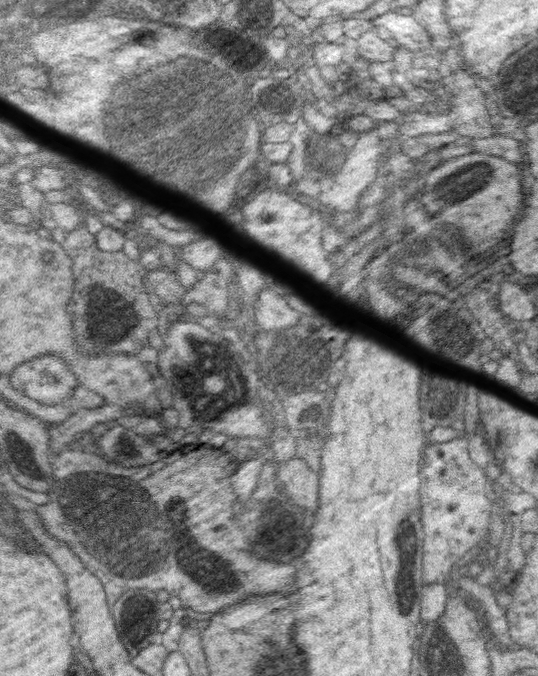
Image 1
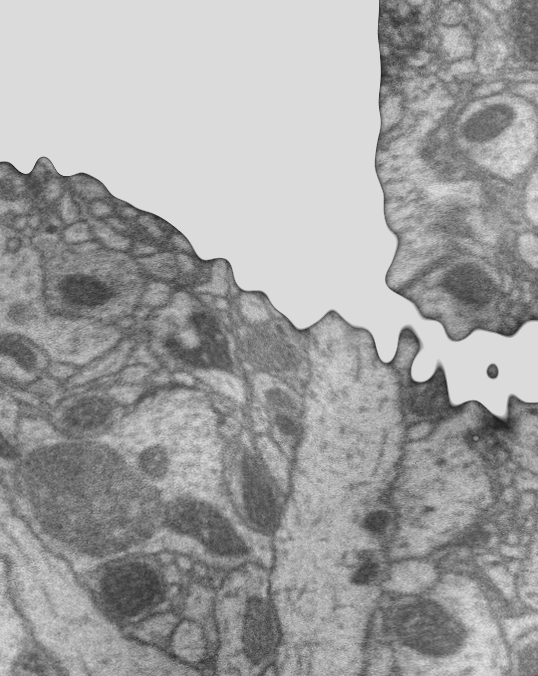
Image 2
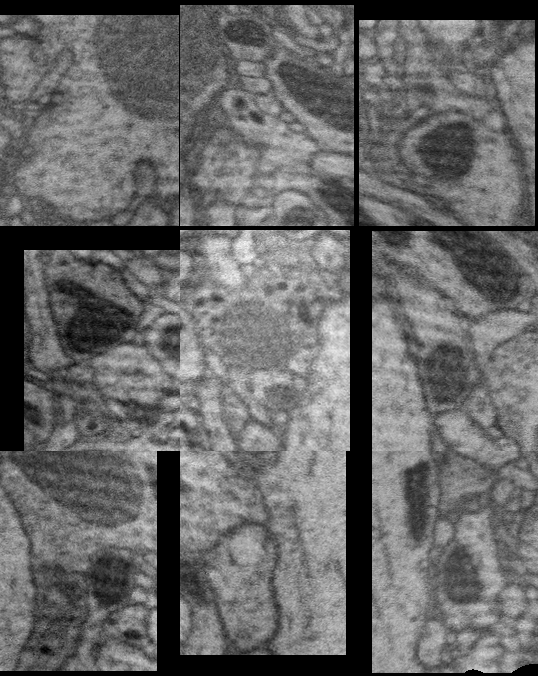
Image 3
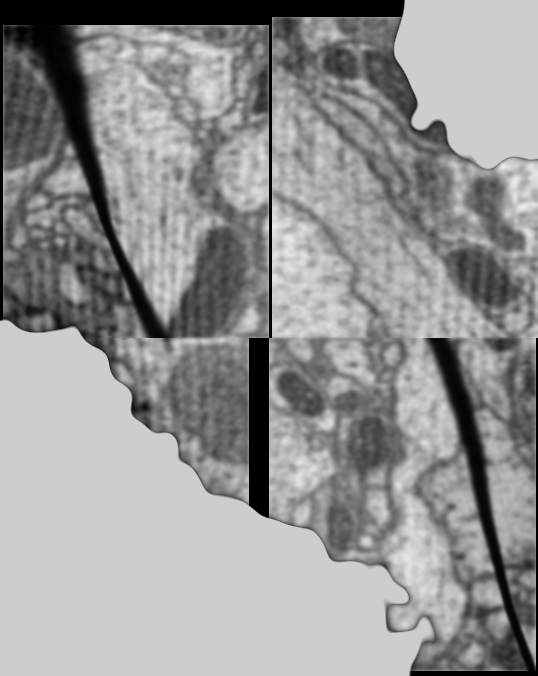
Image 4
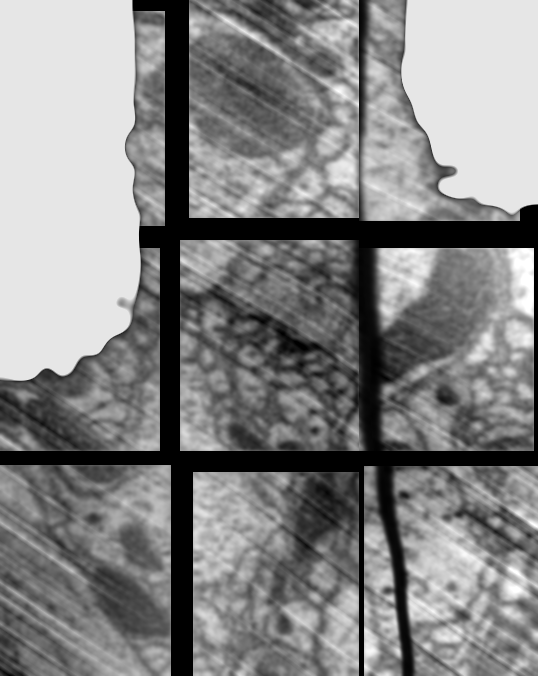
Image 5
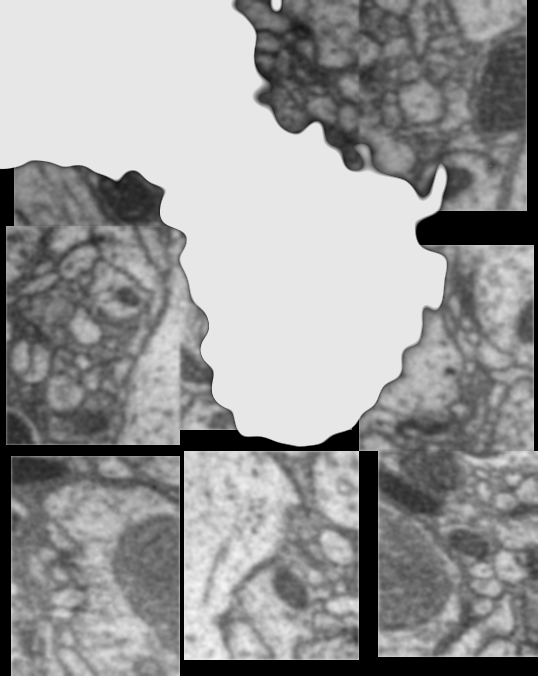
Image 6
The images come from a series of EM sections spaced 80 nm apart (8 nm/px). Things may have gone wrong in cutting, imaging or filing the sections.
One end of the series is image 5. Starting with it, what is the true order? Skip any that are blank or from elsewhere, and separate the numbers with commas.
5, 4, 6, 2, 1, 3

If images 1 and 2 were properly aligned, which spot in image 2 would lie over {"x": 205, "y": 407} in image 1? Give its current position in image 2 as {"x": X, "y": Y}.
{"x": 188, "y": 358}

